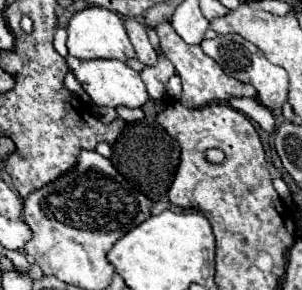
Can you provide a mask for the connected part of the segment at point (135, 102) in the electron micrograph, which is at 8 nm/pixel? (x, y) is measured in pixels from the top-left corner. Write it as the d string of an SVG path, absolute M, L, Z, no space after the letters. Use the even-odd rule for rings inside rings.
M68 55L66 57L69 70L75 74L75 78L81 82L81 86L85 88L85 92L91 96L95 106L127 106L127 108L141 108L147 100L149 94L145 90L145 84L139 76L139 72L135 72L133 68L129 68L125 62L121 60L81 60L75 56Z

